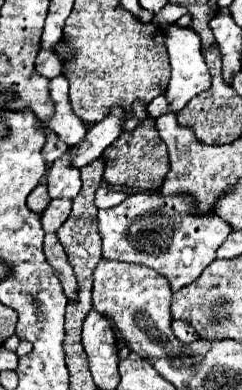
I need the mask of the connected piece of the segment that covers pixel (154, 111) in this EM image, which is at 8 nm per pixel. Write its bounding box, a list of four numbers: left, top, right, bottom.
[147,95,169,117]

